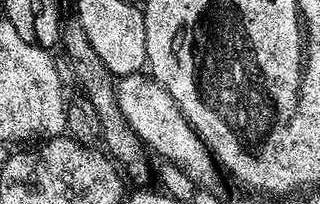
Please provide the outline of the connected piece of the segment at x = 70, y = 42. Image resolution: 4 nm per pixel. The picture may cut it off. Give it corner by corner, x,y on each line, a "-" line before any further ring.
76,20
72,23
65,25
61,35
61,47
70,60
70,66
75,78
80,82
86,96
90,99
90,108
99,121
101,141
107,153
113,158
113,161
118,163
124,171
125,177
135,187
144,188
151,182
150,180
150,166
147,162
145,148
141,139
134,132
133,128
129,126
124,114
121,112
120,104
118,104
116,80
106,64
98,57
98,52
94,51
93,46
86,37
86,32
82,30
80,24

